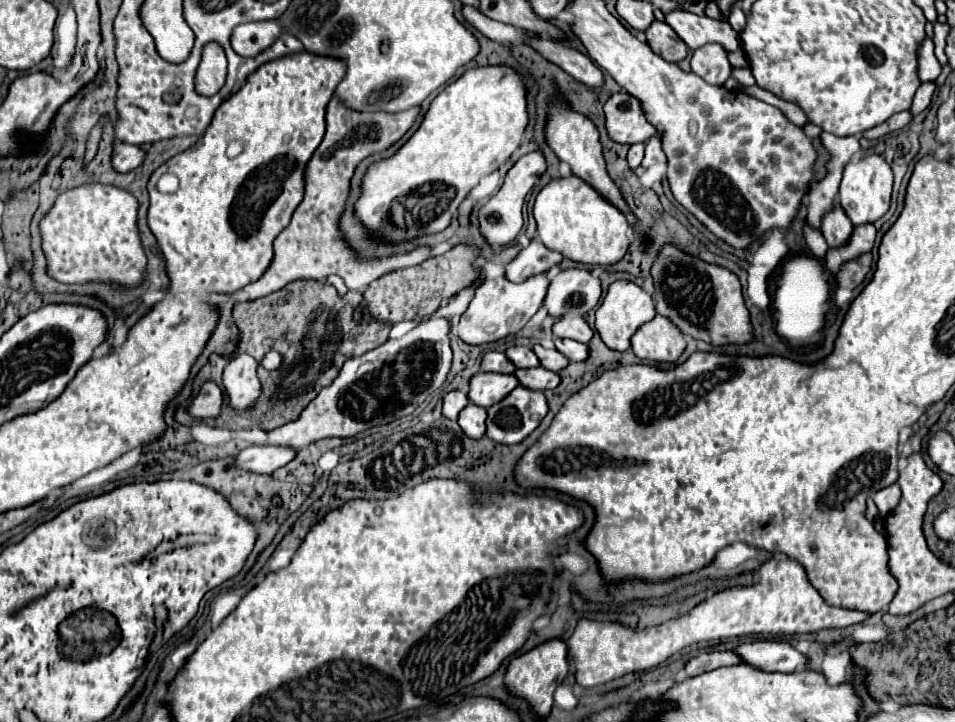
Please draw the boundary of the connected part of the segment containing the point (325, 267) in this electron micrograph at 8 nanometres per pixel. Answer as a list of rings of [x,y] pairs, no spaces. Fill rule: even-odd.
[[[332,97],[326,109],[326,135],[308,163],[304,199],[296,207],[290,225],[276,237],[274,261],[268,267],[268,271],[256,283],[244,287],[244,291],[250,293],[250,299],[258,299],[268,293],[280,291],[286,283],[292,283],[296,279],[324,279],[328,275],[342,277],[350,291],[362,293],[374,279],[382,277],[386,271],[412,267],[430,257],[430,249],[418,247],[414,253],[400,257],[388,257],[380,261],[358,259],[352,255],[350,249],[346,249],[346,243],[340,239],[340,231],[336,225],[344,209],[344,201],[350,189],[350,177],[356,165],[364,157],[382,151],[394,141],[398,141],[414,125],[418,111],[420,107],[412,107],[400,113],[358,113],[342,107],[340,101]]]

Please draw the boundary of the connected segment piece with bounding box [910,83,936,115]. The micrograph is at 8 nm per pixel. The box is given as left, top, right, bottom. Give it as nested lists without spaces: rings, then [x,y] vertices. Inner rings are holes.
[[[922,83],[922,85],[918,87],[918,91],[916,91],[916,95],[914,95],[912,109],[910,109],[910,111],[912,111],[912,115],[918,115],[920,111],[924,111],[924,109],[930,105],[934,89],[936,89],[936,85],[934,85],[934,83]]]

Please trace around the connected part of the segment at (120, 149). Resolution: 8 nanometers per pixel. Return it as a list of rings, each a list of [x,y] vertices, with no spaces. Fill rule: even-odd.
[[[116,143],[114,149],[114,157],[112,157],[112,165],[119,173],[126,173],[137,168],[142,164],[146,153],[130,143]]]

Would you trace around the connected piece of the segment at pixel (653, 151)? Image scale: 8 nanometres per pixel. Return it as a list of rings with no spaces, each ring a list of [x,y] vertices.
[[[656,133],[648,141],[648,145],[646,145],[646,157],[642,161],[642,167],[650,167],[652,163],[658,163],[658,161],[666,161],[664,151],[662,151],[662,143],[660,143],[660,133]]]

